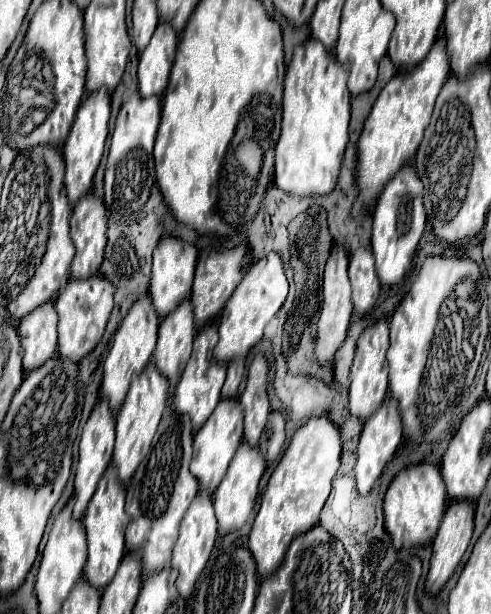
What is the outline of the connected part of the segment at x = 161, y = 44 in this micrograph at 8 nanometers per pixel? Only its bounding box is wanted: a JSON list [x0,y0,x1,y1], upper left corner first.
[138,21,178,97]

